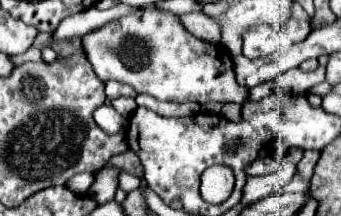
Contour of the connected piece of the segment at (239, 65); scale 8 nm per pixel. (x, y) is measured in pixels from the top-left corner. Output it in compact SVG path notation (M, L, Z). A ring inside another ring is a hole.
M244 56L234 58L234 72L236 72L238 84L248 86L248 88L256 86L256 80L254 80L254 68L256 68L256 60L250 60L250 58L244 58Z

